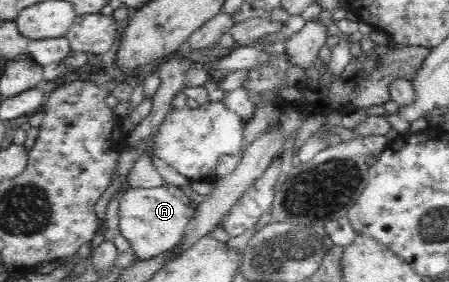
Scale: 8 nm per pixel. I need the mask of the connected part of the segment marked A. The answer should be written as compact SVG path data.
M165 184L157 188L131 188L121 196L118 208L120 234L131 244L139 260L153 258L175 248L194 209L177 187Z

